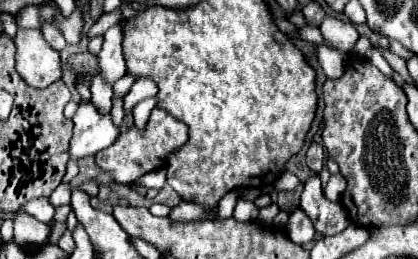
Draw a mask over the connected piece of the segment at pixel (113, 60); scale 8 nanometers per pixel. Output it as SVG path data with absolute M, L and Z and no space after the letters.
M112 26L104 34L104 46L98 54L98 66L100 66L100 76L104 82L114 84L118 78L126 74L124 66L124 56L122 56L122 32L120 26Z

